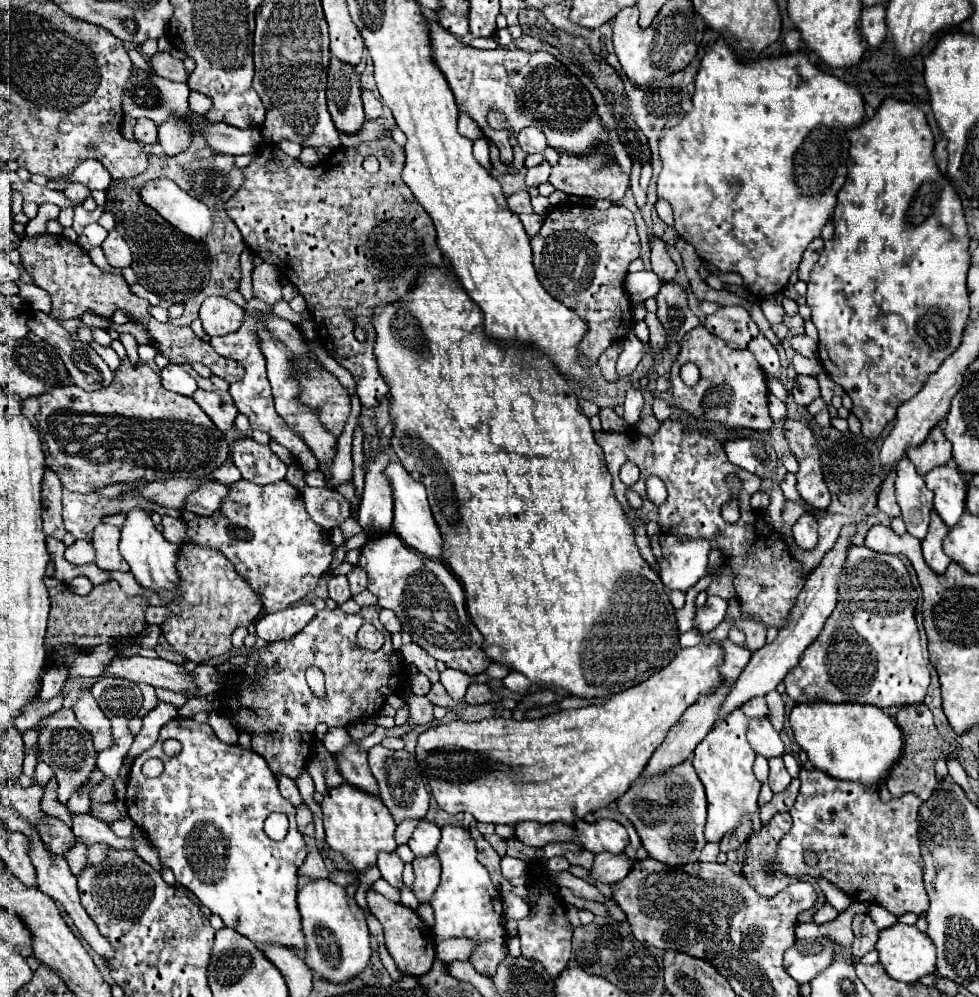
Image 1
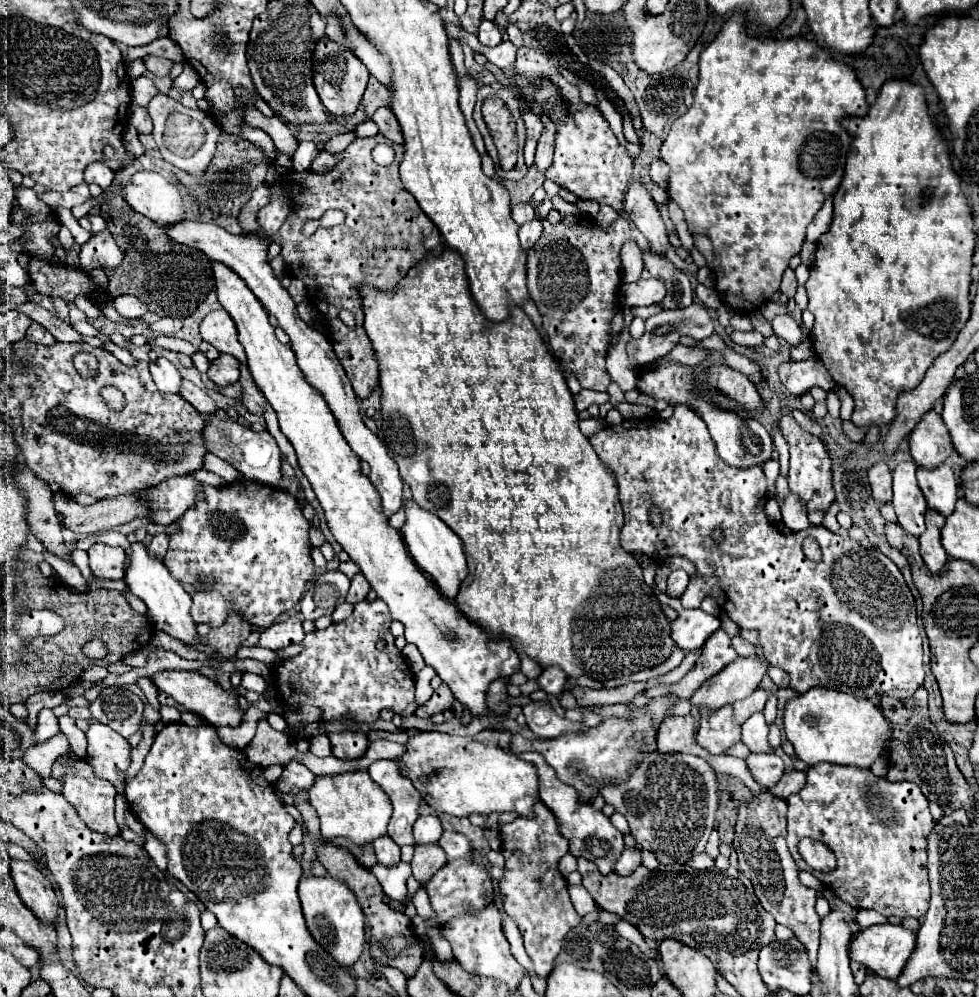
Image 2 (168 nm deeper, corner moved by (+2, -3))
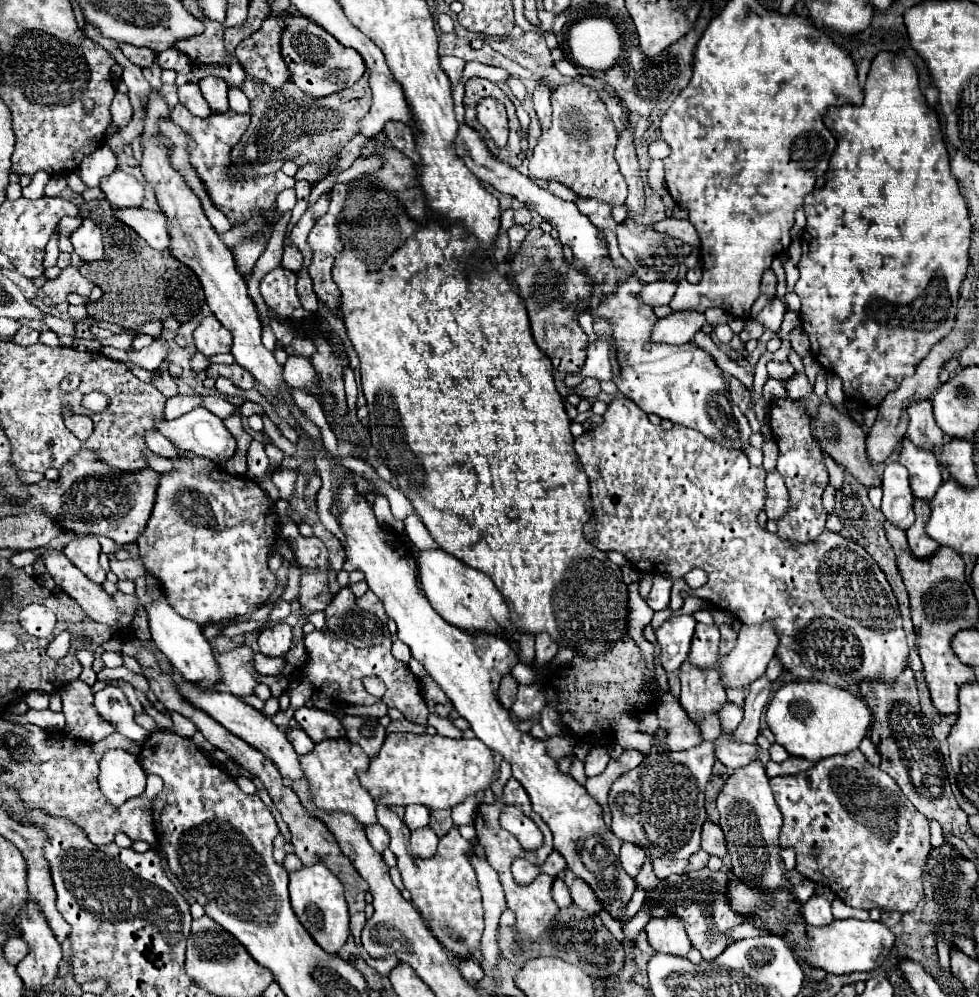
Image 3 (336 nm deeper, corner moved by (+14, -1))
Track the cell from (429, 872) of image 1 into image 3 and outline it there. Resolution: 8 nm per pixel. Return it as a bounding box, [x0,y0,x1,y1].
[412,825,438,857]

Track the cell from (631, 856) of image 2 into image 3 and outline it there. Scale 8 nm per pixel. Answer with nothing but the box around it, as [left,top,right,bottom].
[620,843,646,877]

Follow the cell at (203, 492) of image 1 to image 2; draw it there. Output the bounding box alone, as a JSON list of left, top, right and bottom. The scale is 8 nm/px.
[144,477,200,525]

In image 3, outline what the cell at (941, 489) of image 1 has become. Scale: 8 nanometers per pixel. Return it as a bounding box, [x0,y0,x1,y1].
[898,437,942,501]

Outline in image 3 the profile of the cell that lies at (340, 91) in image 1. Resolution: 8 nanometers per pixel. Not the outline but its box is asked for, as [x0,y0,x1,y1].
[282,11,366,97]

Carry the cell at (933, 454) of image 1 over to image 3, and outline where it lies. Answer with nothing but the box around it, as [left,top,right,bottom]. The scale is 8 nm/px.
[906,399,946,449]

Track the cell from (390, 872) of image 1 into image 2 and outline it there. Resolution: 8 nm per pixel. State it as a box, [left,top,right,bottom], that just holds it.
[372,837,400,867]

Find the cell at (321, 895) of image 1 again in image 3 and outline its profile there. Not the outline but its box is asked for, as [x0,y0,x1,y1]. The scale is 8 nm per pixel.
[290,863,350,953]

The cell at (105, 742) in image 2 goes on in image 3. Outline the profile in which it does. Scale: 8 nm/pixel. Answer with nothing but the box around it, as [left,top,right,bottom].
[100,751,146,805]

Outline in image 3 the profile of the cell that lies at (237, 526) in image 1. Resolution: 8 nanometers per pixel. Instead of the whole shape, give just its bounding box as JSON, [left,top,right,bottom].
[136,449,278,625]

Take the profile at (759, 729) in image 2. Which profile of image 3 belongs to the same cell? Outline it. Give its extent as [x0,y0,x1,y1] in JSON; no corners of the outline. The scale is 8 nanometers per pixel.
[716,703,744,733]

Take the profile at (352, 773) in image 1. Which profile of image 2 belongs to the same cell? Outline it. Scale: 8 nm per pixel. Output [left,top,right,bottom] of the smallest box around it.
[330,731,368,759]

